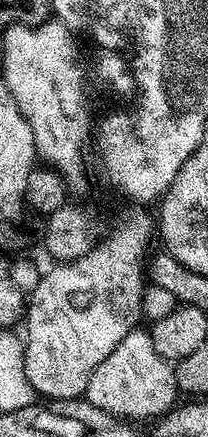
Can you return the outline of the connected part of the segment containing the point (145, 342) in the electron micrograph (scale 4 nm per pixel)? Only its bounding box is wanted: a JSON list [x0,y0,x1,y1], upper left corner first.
[86,329,177,421]

